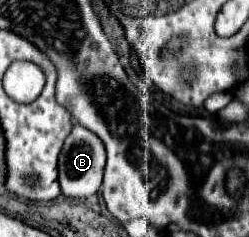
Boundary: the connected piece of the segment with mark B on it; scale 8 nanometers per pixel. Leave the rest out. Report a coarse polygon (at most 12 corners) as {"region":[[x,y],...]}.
{"region":[[75,125],[59,155],[63,195],[97,195],[105,169],[101,139]]}

